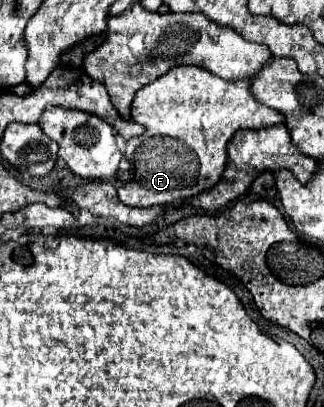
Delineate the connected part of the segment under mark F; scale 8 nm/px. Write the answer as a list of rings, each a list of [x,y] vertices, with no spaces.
[[[198,66],[172,68],[158,80],[138,90],[132,102],[132,120],[142,124],[146,130],[142,132],[142,136],[130,138],[126,142],[126,158],[132,164],[132,180],[118,188],[118,198],[124,204],[134,206],[158,206],[200,194],[202,190],[214,186],[220,180],[228,158],[226,142],[234,136],[236,130],[240,128],[258,130],[284,122],[280,112],[260,104],[250,96],[248,78],[246,82],[226,82]]]

